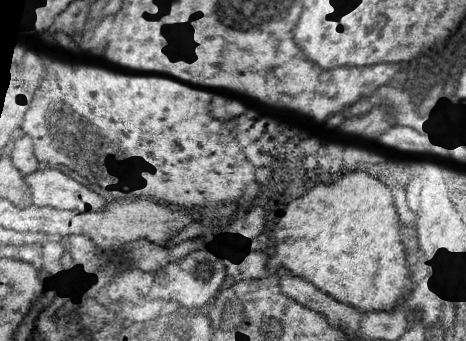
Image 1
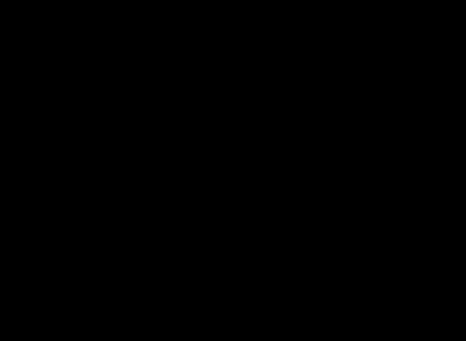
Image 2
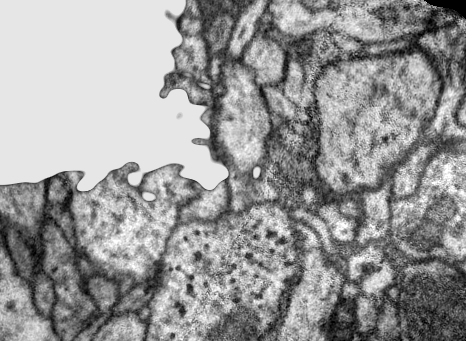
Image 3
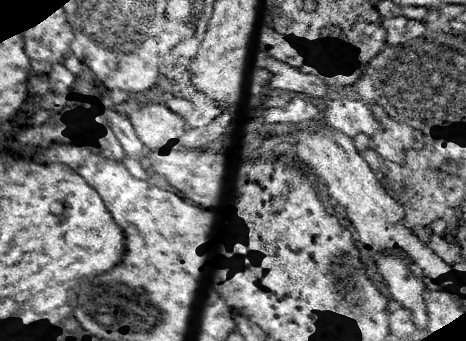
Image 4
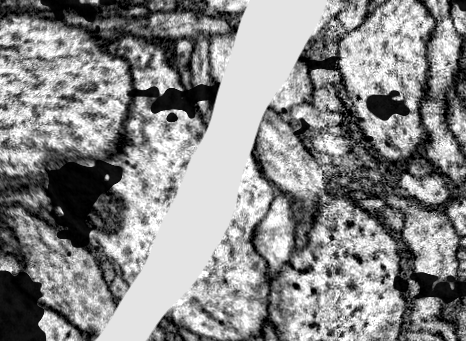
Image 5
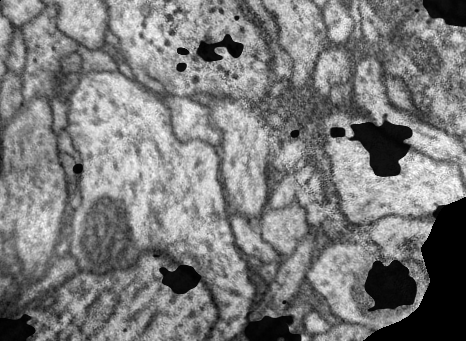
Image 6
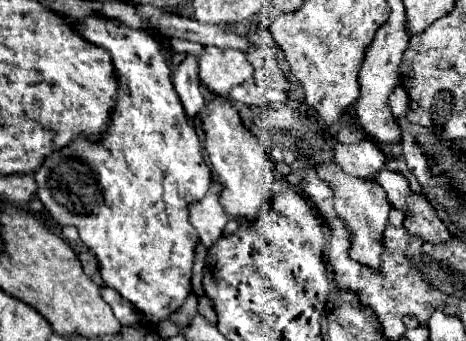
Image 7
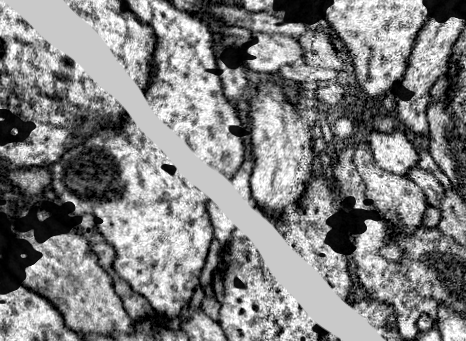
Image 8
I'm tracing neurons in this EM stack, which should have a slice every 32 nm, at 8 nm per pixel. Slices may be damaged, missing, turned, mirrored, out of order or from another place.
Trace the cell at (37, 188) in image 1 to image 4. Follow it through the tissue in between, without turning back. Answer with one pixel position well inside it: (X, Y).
(407, 287)

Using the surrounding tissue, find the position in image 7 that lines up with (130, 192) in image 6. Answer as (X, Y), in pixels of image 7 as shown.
(119, 204)

